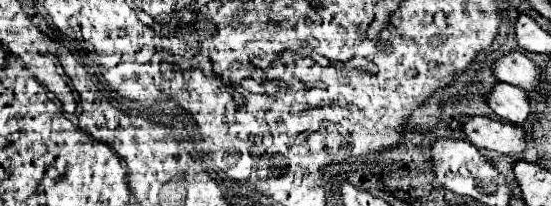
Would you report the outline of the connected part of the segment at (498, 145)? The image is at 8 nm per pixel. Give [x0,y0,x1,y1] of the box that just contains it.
[461,116,525,154]

